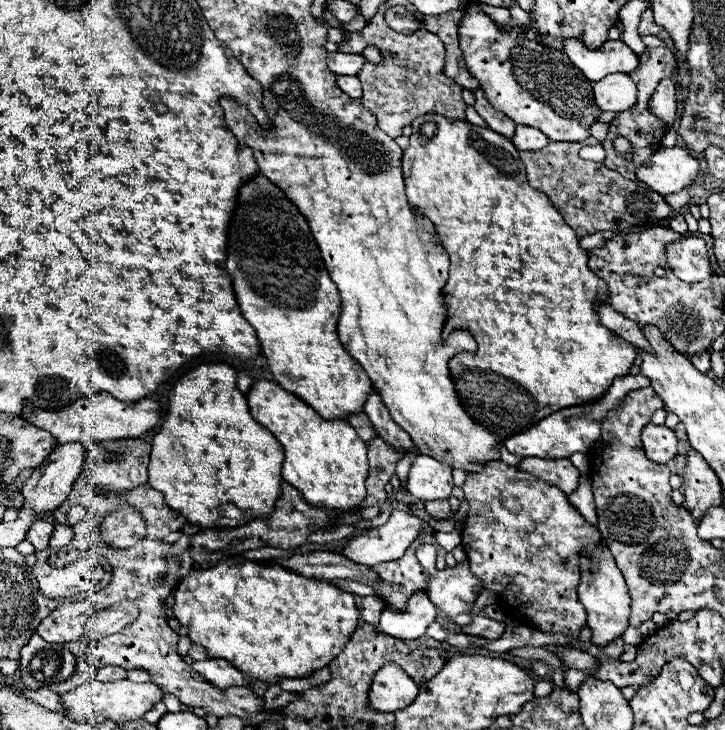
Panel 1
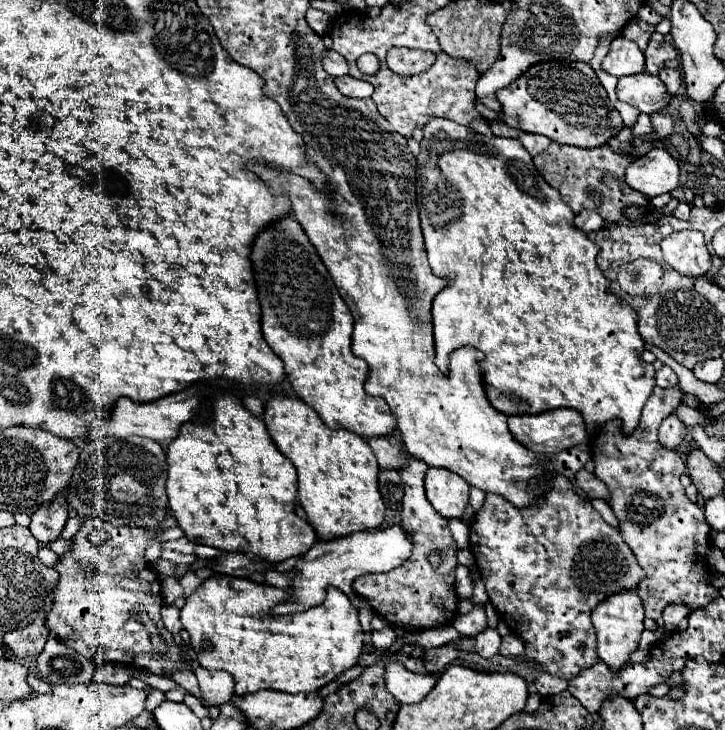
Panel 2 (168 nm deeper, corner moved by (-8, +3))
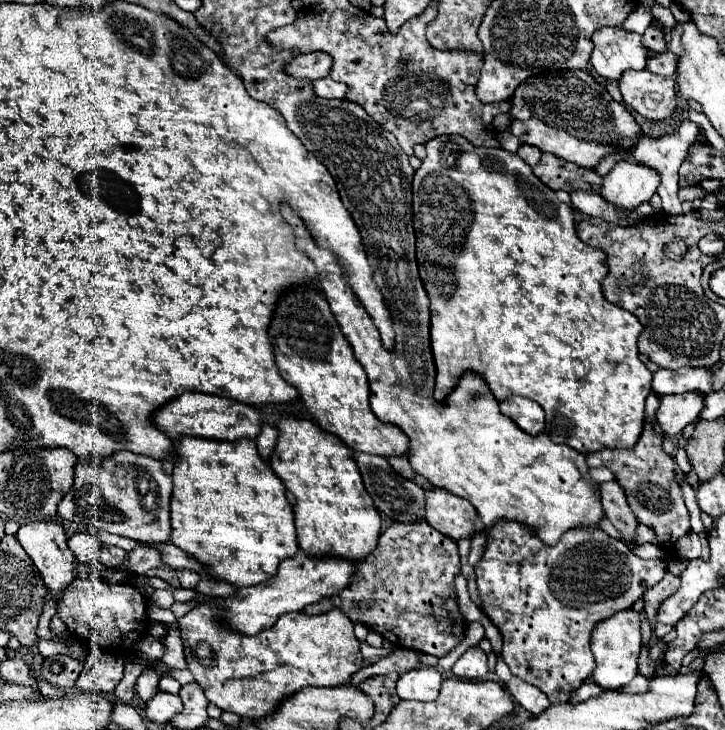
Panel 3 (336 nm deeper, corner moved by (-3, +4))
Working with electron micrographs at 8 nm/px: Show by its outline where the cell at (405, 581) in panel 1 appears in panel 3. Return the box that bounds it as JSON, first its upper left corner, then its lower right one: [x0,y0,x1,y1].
[302,522,466,656]

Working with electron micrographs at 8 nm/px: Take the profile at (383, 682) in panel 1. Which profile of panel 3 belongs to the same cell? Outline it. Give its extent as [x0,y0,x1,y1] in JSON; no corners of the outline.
[398,668,442,702]

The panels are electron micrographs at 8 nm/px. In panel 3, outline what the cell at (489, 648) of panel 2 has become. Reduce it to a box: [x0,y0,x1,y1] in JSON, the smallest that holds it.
[452,646,488,680]

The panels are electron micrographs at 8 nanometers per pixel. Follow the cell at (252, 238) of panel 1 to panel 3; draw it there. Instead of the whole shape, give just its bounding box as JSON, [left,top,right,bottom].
[270,288,410,456]

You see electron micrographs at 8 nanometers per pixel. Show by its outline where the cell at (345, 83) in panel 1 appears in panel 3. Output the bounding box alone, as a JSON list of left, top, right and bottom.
[314,78,346,98]

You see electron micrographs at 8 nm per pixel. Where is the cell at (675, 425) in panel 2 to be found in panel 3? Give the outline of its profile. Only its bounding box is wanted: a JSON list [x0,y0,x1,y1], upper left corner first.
[656,392,704,436]

